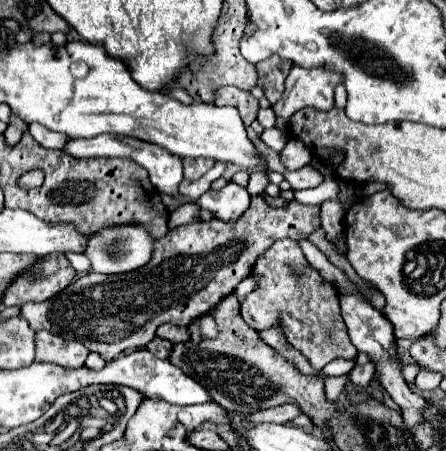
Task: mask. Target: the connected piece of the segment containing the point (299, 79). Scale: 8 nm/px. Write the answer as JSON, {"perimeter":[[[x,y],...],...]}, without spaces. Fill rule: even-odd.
{"perimeter":[[[292,66],[282,100],[274,104],[274,112],[278,116],[278,128],[286,130],[288,120],[300,108],[316,108],[330,110],[334,108],[334,88],[344,84],[338,72],[330,72],[330,68],[298,68]]]}

